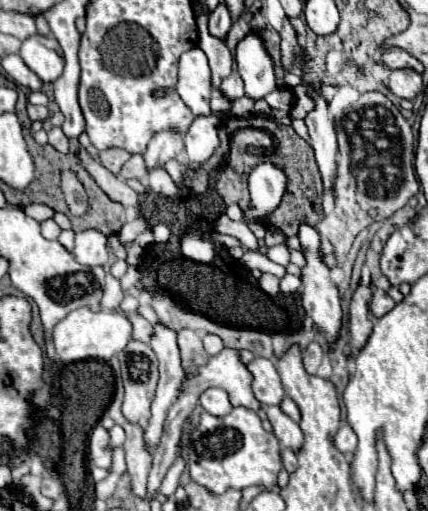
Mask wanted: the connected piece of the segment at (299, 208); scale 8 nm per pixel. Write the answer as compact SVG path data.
M267 118L261 128L265 128L265 132L269 132L275 138L275 144L279 148L281 170L285 170L285 174L289 174L289 186L285 190L281 206L277 206L277 210L273 214L267 214L261 222L265 226L281 230L285 236L297 236L297 226L301 226L301 222L315 226L321 220L323 184L321 184L321 174L319 174L315 156L313 156L313 148L305 140L301 140L291 126L281 126L273 118Z

